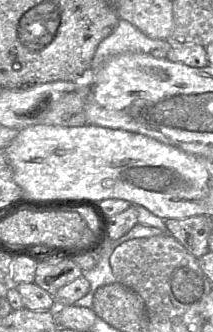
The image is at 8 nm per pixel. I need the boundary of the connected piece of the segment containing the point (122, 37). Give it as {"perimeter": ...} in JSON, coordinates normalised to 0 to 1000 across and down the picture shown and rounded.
{"perimeter":[[[559,60],[540,90],[484,117],[427,181],[423,223],[460,211],[507,178],[573,160],[690,160],[775,142],[798,148],[775,117],[714,117],[587,60]]]}

